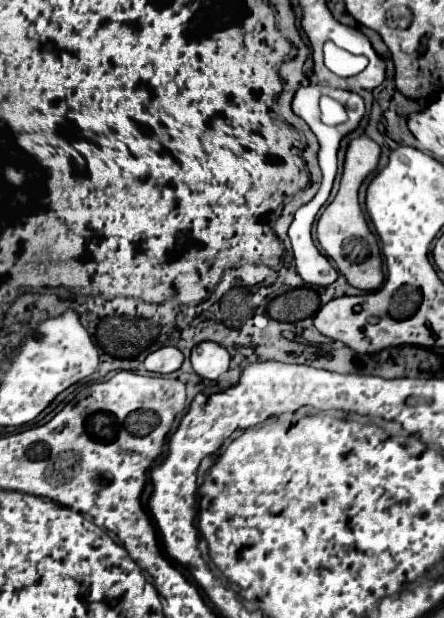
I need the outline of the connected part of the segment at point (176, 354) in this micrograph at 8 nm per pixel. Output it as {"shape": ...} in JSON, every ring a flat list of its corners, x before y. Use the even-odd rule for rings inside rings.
{"shape":[[161,347,147,355,145,369,167,375,167,373,177,371,181,367,181,363,183,363,183,353,177,347]]}

